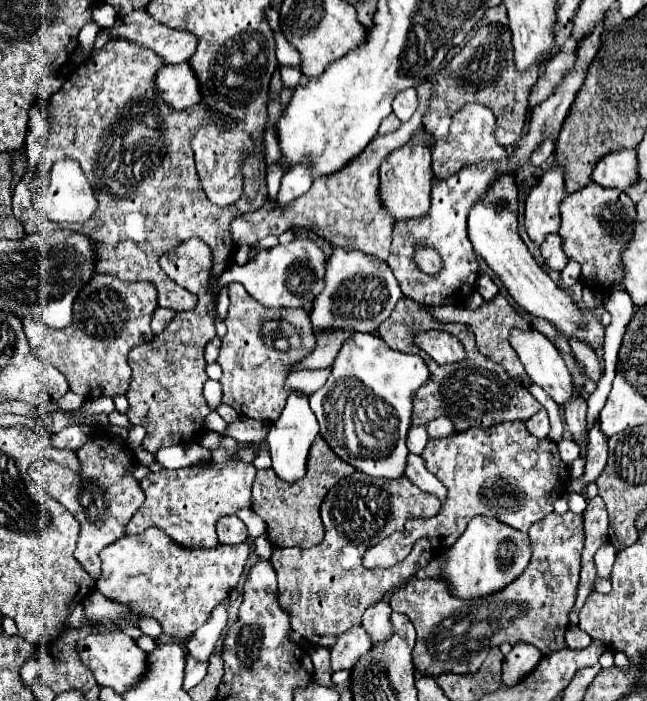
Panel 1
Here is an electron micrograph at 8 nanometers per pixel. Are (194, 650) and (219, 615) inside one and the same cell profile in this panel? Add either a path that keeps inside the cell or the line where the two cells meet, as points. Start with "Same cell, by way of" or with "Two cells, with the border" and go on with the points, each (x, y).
Same cell, by way of (203, 650)

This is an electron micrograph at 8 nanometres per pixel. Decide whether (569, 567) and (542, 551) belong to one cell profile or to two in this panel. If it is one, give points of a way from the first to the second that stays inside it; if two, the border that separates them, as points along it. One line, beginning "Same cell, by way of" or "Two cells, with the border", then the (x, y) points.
Same cell, by way of (567, 556)

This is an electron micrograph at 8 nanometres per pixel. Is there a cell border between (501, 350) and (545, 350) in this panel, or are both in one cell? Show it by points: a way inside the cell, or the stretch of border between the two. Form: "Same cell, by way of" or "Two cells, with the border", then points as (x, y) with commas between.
Two cells, with the border (529, 381), (527, 372), (516, 356), (508, 338), (511, 329), (516, 327), (528, 329), (530, 327)

